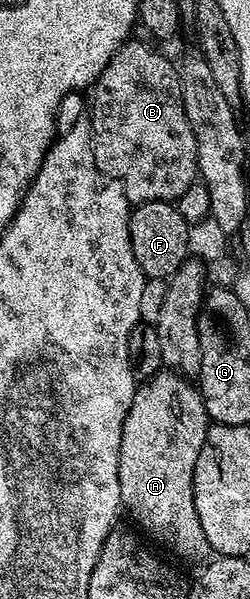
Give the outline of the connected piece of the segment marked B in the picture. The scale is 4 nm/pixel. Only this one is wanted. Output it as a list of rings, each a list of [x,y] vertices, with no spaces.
[[[136,40],[124,42],[123,47],[112,56],[101,76],[89,90],[89,113],[91,116],[91,147],[95,163],[101,173],[108,174],[111,178],[116,178],[125,188],[125,196],[128,202],[138,204],[141,202],[175,202],[189,188],[191,182],[196,181],[199,165],[197,164],[197,140],[193,140],[193,128],[189,128],[189,120],[185,116],[185,108],[181,100],[181,88],[179,87],[179,72],[176,63],[170,62],[163,54],[158,54],[154,50],[154,45]]]

